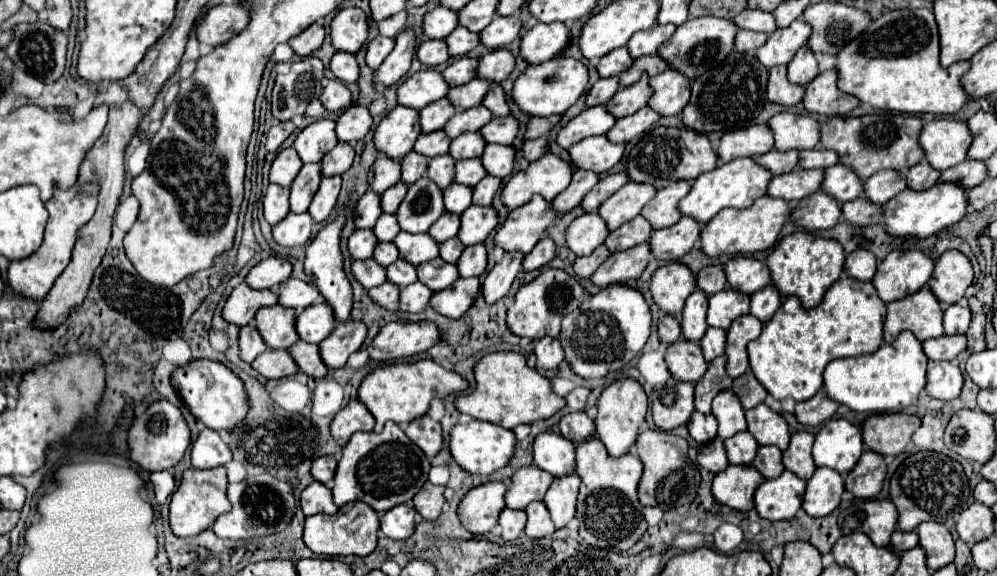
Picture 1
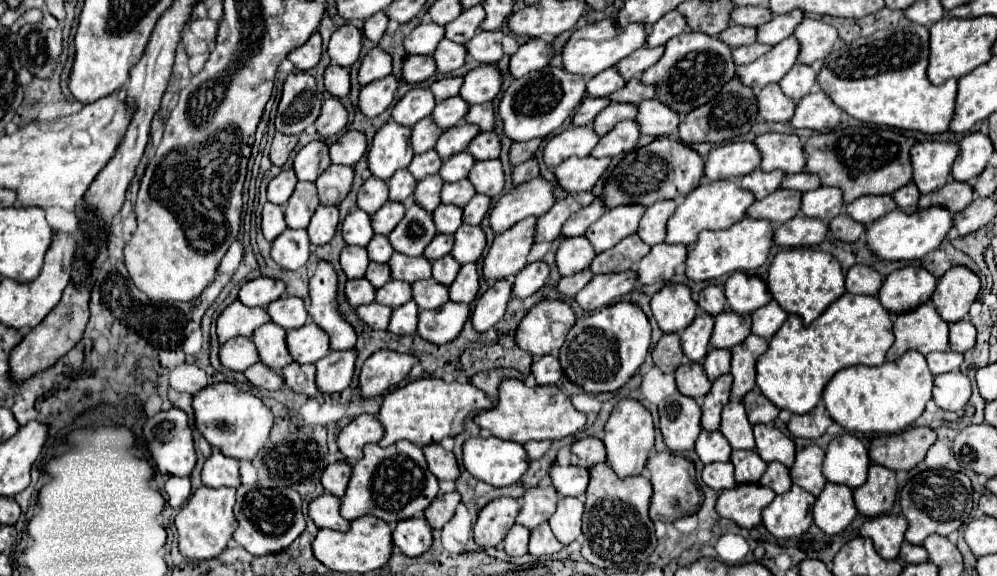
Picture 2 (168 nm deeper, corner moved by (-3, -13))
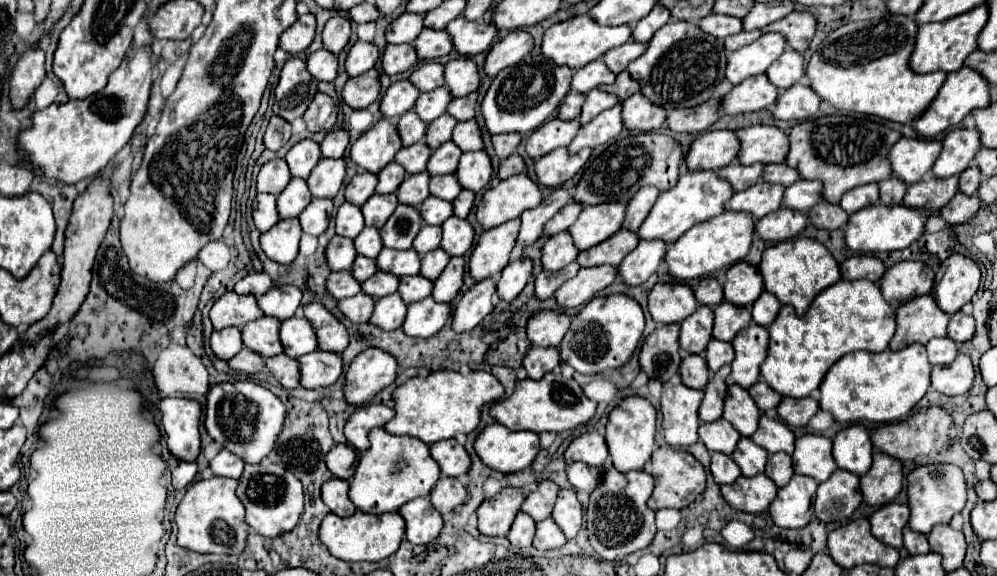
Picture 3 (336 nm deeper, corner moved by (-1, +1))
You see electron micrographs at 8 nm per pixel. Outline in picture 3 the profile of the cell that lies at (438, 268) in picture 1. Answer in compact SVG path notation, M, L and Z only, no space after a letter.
M406 276L400 278L400 286L398 286L398 294L406 304L424 300L426 296L430 296L432 292L432 282L422 278L422 276Z

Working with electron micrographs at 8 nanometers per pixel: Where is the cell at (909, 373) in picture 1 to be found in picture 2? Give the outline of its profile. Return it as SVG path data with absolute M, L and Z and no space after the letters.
M908 350L894 362L882 366L850 366L832 376L824 388L824 406L834 422L850 432L878 432L896 434L906 430L922 412L924 404L932 398L934 376L926 366L926 358Z

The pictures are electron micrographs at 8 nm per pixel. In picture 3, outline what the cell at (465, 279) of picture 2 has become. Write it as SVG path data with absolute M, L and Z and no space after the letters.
M452 258L446 270L440 274L440 278L434 280L432 298L436 302L450 302L462 286L462 276L464 276L464 258Z

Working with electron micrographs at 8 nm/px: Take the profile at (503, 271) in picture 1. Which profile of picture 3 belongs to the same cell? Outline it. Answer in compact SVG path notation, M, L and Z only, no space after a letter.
M494 280L476 282L456 304L452 312L452 330L454 332L470 332L478 326L484 316L492 312L492 296L496 292Z

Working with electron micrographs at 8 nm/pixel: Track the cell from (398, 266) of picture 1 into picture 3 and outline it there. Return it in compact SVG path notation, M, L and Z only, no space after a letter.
M378 270L372 278L364 280L360 286L362 286L364 294L368 294L372 298L384 298L398 290L398 278L394 274L386 274L386 272Z

